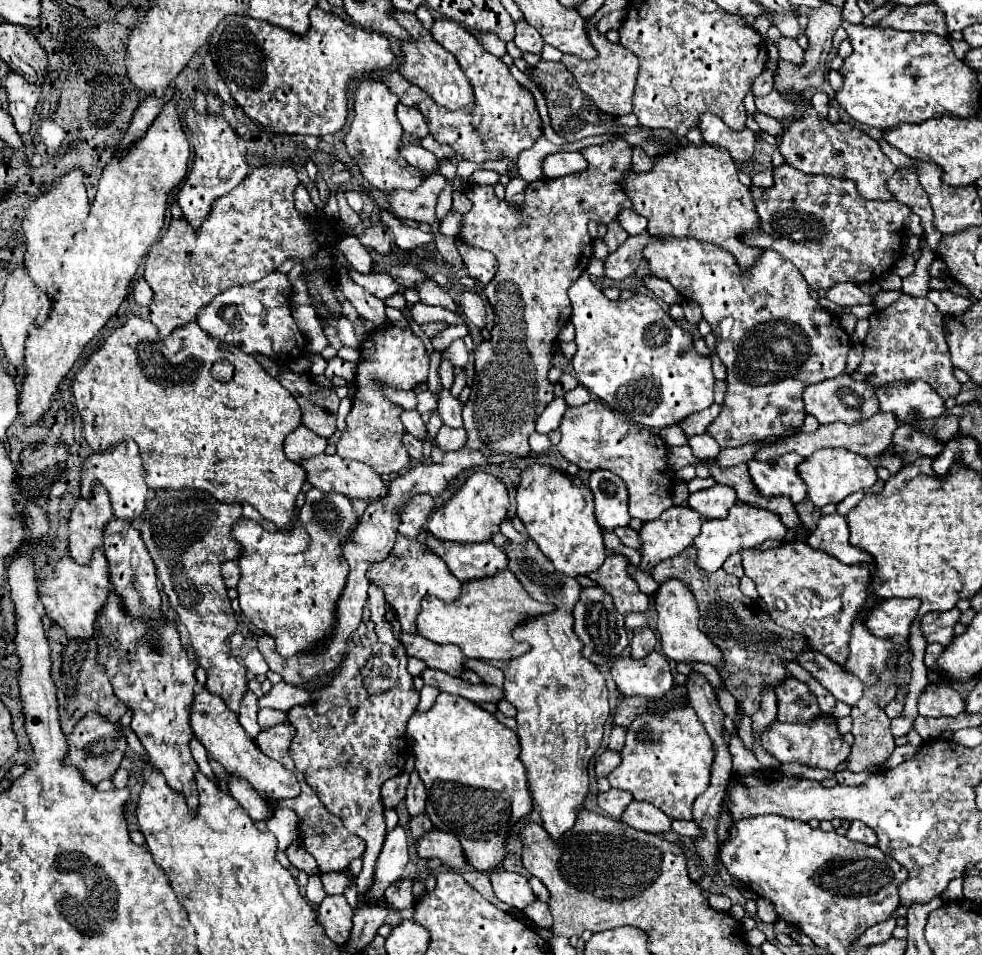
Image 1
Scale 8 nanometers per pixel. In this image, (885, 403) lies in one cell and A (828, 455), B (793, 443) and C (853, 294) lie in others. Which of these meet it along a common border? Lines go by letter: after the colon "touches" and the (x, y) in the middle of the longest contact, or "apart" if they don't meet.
A: apart
B: touches (891, 412)
C: apart

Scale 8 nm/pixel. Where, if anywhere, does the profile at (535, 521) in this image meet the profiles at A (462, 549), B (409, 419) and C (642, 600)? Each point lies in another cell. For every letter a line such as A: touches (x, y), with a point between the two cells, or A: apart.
A: apart
B: apart
C: touches (599, 566)

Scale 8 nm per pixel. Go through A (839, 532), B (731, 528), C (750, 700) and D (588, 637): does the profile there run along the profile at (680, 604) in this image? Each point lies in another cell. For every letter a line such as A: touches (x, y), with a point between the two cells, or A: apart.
A: apart
B: apart
C: touches (699, 616)
D: apart

